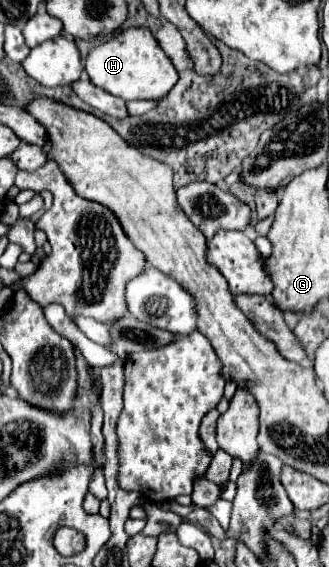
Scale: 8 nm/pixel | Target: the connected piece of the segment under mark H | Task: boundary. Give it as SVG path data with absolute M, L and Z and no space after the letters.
M131 27L115 35L103 45L97 45L89 51L85 59L85 71L93 85L111 91L125 101L131 99L163 99L179 79L179 73L167 53L159 47L157 39L149 29Z

